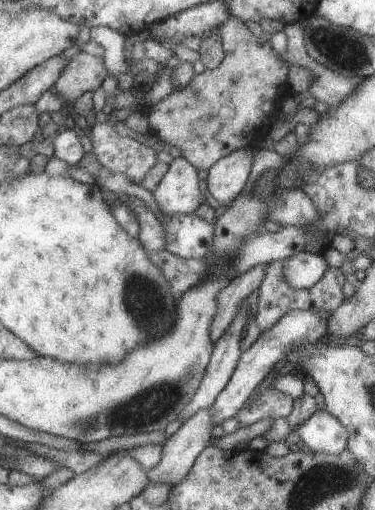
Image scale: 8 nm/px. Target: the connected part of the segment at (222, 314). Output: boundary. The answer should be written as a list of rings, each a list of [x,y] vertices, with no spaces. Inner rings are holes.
[[[263,263],[251,267],[249,271],[231,279],[231,283],[217,293],[217,299],[215,299],[217,301],[217,315],[215,315],[213,325],[209,329],[213,342],[219,341],[223,337],[227,327],[231,325],[231,321],[235,319],[241,303],[248,295],[259,290],[263,279],[265,279],[265,267],[267,264],[263,265]]]

